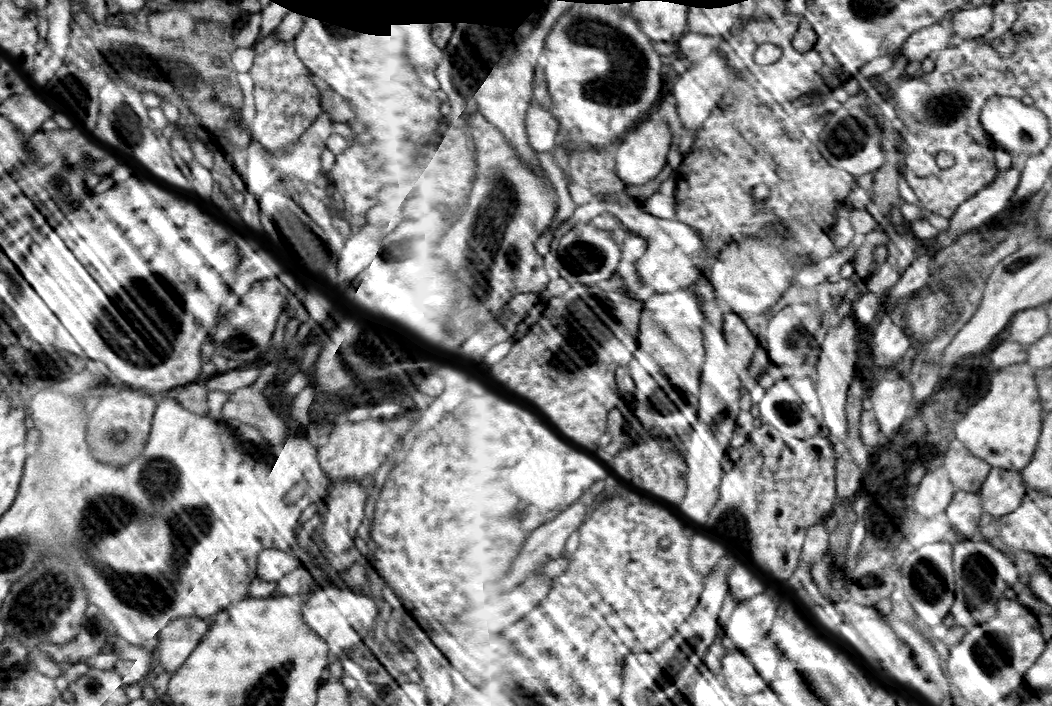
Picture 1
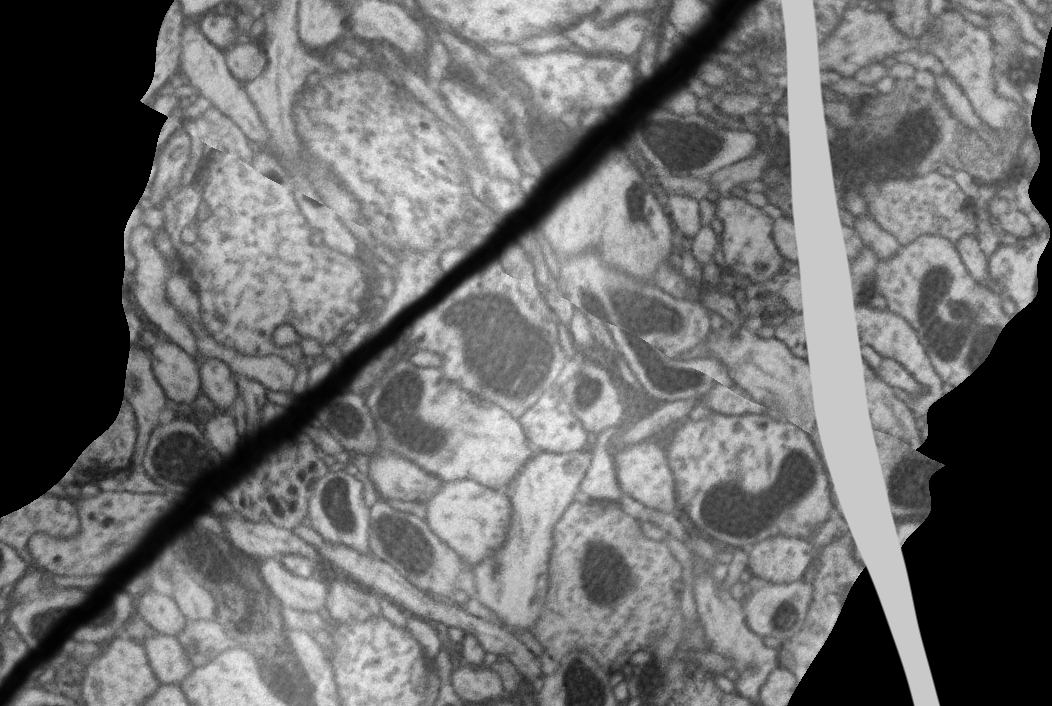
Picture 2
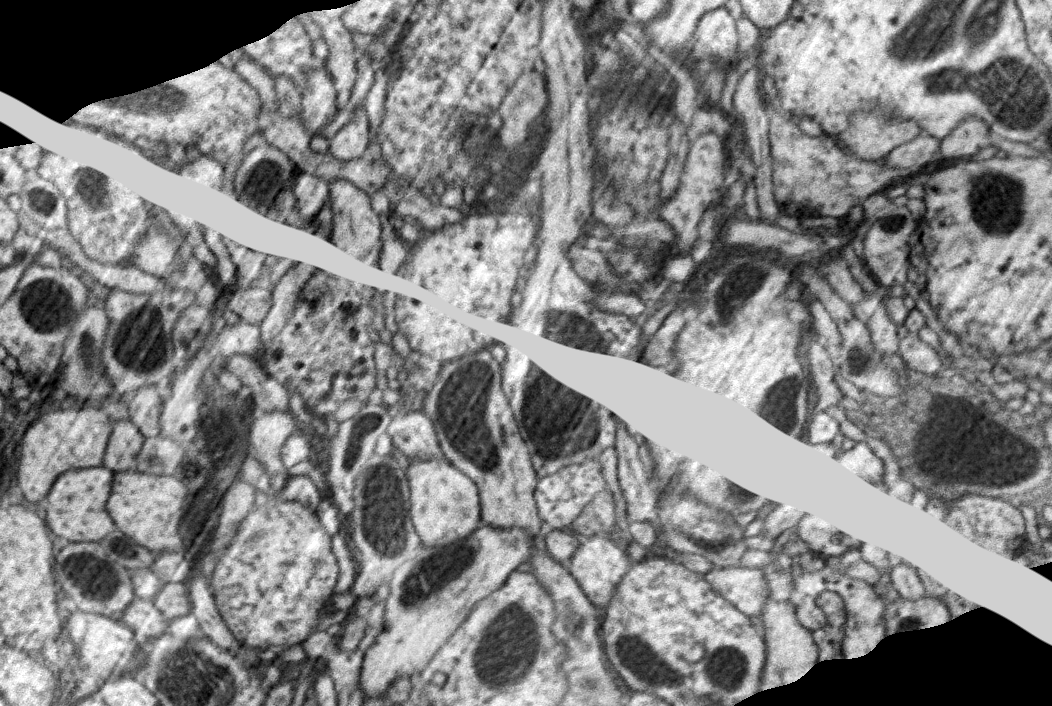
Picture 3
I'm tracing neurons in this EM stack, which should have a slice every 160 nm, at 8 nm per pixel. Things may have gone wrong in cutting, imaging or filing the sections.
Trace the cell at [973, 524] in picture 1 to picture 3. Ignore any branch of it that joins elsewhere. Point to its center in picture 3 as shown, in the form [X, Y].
[144, 409]

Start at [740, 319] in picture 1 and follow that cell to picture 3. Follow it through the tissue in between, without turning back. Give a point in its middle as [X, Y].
[413, 434]

